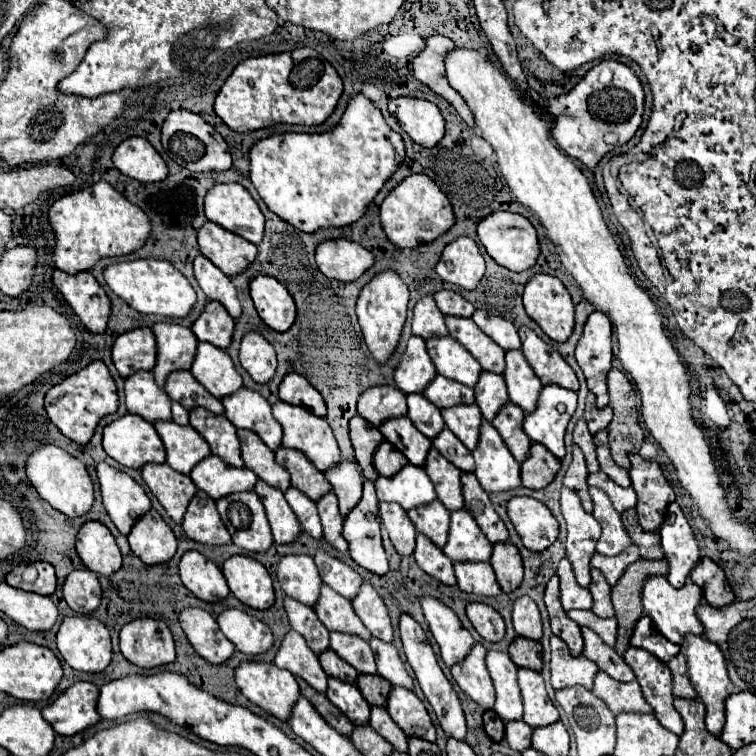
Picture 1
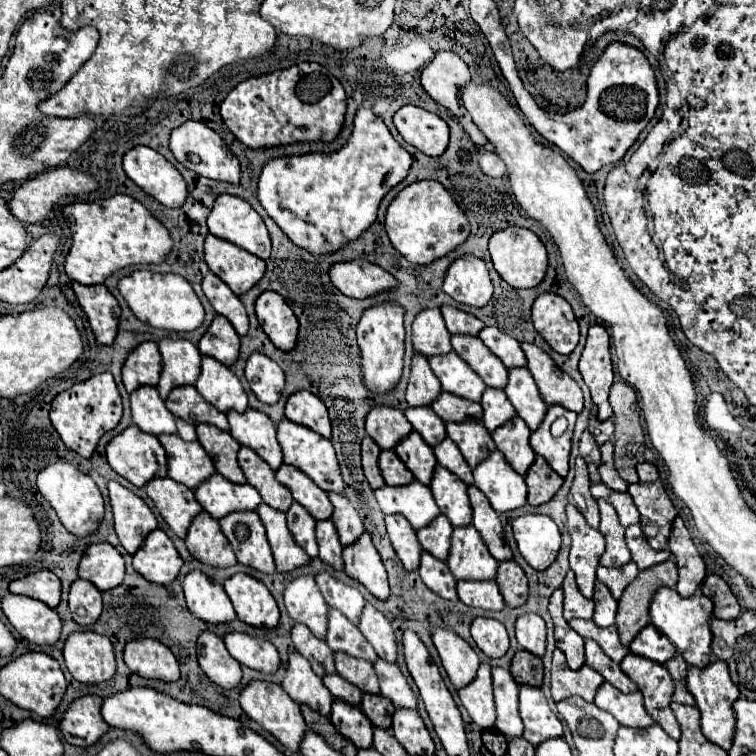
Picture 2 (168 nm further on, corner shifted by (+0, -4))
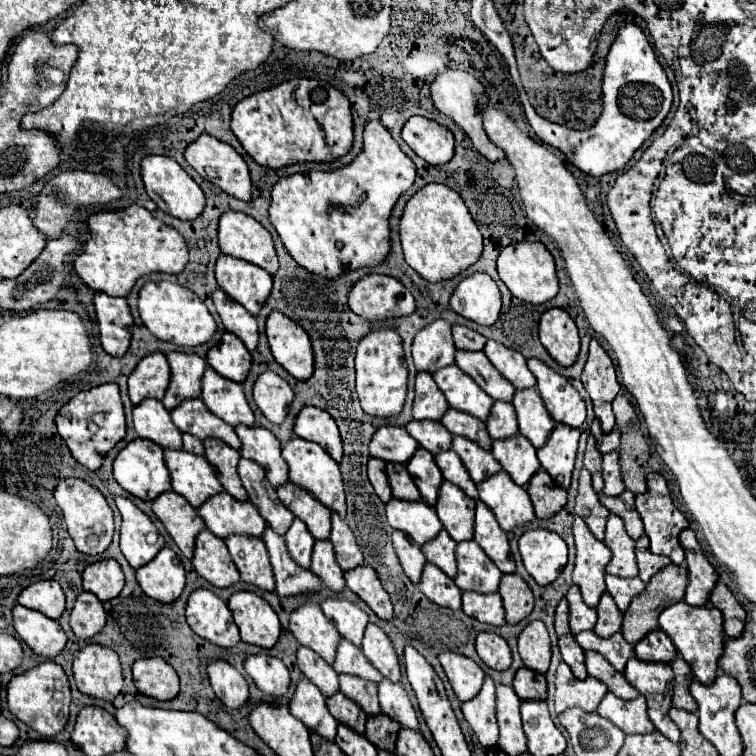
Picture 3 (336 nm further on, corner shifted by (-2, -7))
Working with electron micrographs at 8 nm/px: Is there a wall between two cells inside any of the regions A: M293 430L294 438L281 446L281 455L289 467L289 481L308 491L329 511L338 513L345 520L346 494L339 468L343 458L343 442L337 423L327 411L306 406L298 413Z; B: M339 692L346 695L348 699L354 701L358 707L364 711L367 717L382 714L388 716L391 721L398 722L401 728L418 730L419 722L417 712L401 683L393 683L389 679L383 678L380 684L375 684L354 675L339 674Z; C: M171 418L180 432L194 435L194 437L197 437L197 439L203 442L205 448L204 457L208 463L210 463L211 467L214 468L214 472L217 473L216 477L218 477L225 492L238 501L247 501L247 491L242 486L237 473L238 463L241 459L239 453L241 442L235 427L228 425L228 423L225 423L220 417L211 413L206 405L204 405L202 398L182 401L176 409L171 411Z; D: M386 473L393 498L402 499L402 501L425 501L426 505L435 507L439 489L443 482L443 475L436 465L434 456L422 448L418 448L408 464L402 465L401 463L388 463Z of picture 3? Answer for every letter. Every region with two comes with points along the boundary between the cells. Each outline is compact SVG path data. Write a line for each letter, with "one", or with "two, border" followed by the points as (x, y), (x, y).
A: two, border (295, 436), (317, 442), (339, 463)
B: two, border (377, 684), (377, 696), (381, 711)
C: two, border (202, 441), (206, 438), (218, 438), (239, 451)
D: two, border (405, 465), (419, 491), (421, 499)

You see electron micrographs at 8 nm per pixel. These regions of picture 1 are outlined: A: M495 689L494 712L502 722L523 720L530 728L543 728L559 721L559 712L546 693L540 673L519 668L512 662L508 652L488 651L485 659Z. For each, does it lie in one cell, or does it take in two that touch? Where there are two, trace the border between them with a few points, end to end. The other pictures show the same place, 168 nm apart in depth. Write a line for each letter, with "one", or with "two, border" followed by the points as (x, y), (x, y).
A: two, border (518, 669), (516, 681), (522, 702), (523, 719)

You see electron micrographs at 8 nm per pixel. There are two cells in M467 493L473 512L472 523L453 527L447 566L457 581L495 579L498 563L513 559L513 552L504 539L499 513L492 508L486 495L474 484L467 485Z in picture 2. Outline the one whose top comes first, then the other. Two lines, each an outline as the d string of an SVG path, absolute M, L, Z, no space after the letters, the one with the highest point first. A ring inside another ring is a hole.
M467 485L467 493L473 512L471 524L482 536L492 557L497 562L513 559L513 552L504 539L503 524L499 513L492 508L486 495L476 488L476 485Z
M474 525L453 527L447 566L457 581L495 579L498 563Z

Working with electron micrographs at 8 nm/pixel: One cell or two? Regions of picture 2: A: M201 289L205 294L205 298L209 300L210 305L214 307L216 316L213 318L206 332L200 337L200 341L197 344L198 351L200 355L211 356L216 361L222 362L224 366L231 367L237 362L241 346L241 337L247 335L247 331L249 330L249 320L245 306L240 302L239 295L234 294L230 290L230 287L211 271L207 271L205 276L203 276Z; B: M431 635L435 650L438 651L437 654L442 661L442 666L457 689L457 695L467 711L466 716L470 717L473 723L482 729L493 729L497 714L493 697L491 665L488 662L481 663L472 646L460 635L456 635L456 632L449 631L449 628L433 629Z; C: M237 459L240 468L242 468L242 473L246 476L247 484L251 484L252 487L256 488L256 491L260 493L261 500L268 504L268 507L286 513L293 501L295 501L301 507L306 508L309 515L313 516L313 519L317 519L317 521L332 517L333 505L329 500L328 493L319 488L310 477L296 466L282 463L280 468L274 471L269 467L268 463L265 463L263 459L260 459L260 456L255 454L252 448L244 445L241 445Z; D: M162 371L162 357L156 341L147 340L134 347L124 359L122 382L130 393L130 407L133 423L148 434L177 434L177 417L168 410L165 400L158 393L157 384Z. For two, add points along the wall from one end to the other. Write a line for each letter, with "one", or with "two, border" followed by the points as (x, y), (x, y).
A: two, border (216, 315), (220, 313), (241, 336)
B: two, border (481, 663), (477, 667), (475, 675), (457, 689)
C: two, border (275, 471), (274, 476), (291, 493), (293, 500)
D: two, border (156, 386), (139, 385), (130, 393)

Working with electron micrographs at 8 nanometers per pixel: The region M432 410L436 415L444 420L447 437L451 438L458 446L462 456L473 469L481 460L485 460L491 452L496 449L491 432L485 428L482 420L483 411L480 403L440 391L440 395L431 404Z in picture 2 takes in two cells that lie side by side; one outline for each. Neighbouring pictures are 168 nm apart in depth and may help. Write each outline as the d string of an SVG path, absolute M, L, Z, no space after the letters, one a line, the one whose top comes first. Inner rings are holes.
M440 391L440 395L431 404L432 410L444 423L464 423L465 420L482 420L480 403Z
M465 420L464 423L445 423L447 437L458 446L462 456L473 469L496 449L491 432L479 420Z

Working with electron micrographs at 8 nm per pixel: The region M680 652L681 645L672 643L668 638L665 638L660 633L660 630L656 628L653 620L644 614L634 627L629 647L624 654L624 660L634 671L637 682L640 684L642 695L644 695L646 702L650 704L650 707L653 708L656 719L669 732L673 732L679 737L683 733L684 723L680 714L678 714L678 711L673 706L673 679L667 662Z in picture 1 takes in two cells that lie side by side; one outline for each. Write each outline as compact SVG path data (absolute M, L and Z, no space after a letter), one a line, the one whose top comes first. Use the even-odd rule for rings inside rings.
M645 614L634 627L629 647L646 650L664 663L681 652L681 645L672 643L665 638L656 628L653 620Z
M633 647L626 649L624 660L634 671L642 695L653 708L658 722L681 737L684 723L673 706L673 679L667 663L646 650Z

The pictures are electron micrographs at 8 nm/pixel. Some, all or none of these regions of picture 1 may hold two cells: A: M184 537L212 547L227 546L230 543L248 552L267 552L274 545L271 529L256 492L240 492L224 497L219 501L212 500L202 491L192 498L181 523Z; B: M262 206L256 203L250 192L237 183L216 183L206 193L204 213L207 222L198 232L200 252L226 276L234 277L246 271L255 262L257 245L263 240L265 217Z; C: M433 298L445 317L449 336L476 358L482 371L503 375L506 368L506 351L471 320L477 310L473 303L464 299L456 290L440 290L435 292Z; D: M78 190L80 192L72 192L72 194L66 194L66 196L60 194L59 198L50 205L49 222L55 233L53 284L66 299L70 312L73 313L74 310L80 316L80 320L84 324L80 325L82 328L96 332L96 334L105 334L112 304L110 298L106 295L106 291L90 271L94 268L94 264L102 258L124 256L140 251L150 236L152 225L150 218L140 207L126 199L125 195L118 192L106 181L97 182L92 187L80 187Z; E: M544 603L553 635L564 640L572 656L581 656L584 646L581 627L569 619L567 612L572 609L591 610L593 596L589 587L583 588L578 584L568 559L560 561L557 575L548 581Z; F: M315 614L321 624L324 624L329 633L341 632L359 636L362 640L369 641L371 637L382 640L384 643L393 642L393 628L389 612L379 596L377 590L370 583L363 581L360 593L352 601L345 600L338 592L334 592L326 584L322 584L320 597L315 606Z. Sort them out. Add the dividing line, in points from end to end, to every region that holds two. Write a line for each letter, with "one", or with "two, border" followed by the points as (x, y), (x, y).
A: two, border (215, 501), (221, 522), (227, 529), (231, 542)
B: two, border (207, 221), (216, 223), (256, 245)
C: two, border (444, 316), (453, 315), (461, 318), (470, 318)
D: two, border (55, 269), (59, 268), (71, 274), (84, 270), (89, 271)
E: two, border (557, 574), (559, 600), (561, 607), (566, 612)
F: two, border (351, 601), (353, 611), (371, 636)

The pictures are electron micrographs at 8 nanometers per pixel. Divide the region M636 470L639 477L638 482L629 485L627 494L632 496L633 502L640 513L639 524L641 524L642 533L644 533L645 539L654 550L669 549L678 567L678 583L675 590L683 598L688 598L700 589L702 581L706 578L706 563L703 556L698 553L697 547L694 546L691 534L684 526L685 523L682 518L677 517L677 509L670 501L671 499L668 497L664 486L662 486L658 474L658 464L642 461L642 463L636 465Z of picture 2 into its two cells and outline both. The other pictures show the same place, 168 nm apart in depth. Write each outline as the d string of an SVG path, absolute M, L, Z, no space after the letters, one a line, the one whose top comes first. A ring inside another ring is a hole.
M642 461L636 470L638 482L629 485L627 494L632 496L640 513L642 533L654 550L667 549L677 509L662 486L656 462Z
M676 517L672 523L667 549L678 567L675 590L683 598L688 598L700 589L707 576L707 568L703 556L698 553L691 534L684 525L682 518Z

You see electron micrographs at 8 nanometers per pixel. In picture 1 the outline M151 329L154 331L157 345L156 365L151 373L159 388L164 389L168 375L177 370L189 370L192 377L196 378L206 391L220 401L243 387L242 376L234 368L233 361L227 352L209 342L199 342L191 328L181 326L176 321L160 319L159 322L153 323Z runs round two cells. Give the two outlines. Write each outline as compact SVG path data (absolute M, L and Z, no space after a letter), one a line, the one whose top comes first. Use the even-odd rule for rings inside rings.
M160 319L151 329L157 345L156 365L151 373L159 388L164 389L171 372L189 370L194 363L199 340L191 328L176 321Z
M199 342L190 373L206 391L222 401L225 396L234 394L243 387L242 376L232 362L222 348L217 348L209 342Z

